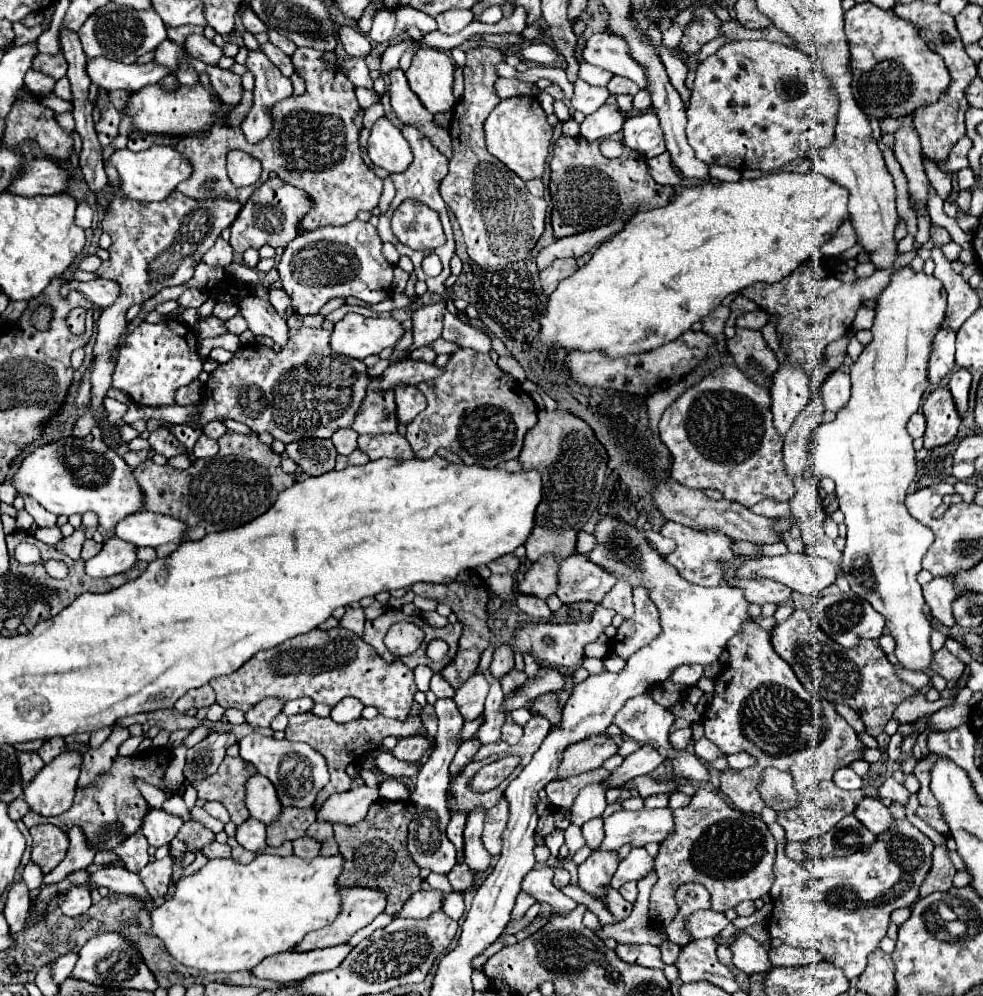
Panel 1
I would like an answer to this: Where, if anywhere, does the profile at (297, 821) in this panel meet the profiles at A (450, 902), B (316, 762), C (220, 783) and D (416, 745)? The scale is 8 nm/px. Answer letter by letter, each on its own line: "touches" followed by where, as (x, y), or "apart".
A: apart
B: touches (298, 807)
C: apart
D: apart

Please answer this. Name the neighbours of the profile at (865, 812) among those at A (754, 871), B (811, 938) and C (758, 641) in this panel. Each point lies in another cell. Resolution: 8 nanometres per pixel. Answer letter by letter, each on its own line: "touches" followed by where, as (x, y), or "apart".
A: apart
B: touches (895, 823)
C: touches (857, 803)

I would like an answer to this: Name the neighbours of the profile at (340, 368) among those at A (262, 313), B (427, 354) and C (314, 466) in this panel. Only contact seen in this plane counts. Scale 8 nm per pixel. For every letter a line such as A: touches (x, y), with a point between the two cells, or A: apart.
A: touches (289, 341)
B: apart
C: touches (308, 438)

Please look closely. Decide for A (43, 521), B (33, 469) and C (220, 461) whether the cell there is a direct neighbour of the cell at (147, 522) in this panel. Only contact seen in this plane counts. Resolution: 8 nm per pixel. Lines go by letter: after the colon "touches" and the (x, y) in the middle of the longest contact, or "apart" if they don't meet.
A: apart
B: touches (124, 517)
C: touches (172, 517)

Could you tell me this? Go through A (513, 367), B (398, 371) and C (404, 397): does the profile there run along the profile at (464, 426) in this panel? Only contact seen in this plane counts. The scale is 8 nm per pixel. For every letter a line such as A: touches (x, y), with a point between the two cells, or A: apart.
A: touches (508, 373)
B: touches (434, 378)
C: touches (426, 403)

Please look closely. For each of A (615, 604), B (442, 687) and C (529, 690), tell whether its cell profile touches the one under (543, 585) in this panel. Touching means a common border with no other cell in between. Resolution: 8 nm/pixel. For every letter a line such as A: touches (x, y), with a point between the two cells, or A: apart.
A: apart
B: apart
C: apart

